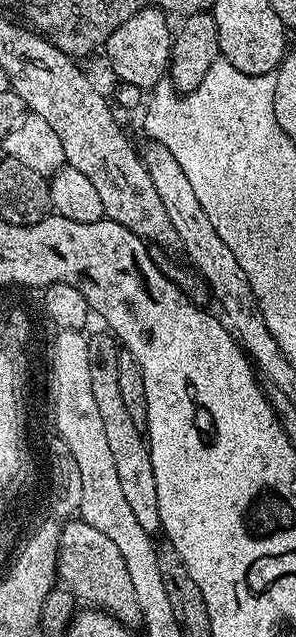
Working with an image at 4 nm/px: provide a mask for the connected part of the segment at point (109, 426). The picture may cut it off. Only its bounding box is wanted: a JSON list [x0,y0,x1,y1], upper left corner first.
[89,334,162,537]

